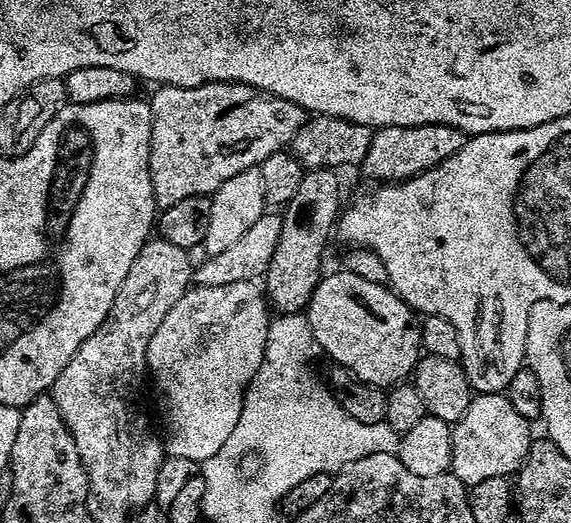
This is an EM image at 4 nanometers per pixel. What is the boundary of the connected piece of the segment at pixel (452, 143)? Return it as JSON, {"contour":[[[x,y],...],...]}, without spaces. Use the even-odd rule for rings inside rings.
{"contour":[[[420,125],[419,127],[379,127],[374,131],[372,145],[360,164],[370,179],[378,179],[383,184],[400,183],[403,179],[410,179],[419,175],[421,171],[433,171],[456,149],[466,144],[468,136],[465,131],[449,127],[448,125]]]}

